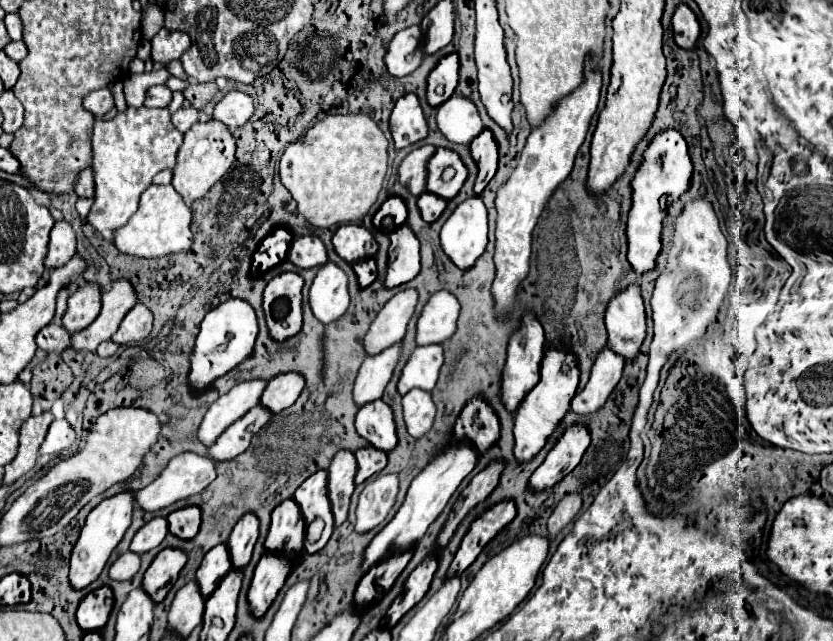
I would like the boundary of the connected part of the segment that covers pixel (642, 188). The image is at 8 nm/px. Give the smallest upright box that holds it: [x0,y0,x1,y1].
[625,129,693,273]

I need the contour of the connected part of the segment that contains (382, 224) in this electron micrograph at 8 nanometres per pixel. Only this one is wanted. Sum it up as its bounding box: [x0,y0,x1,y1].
[373,197,407,233]

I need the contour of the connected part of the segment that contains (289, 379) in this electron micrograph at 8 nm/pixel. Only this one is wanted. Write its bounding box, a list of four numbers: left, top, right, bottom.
[259,373,303,413]

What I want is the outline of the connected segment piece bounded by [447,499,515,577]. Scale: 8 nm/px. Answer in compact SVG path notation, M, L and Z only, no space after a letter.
M499 501L491 505L485 513L481 513L469 527L467 535L463 537L453 563L449 567L447 577L461 575L481 553L481 549L507 525L515 519L515 501Z

